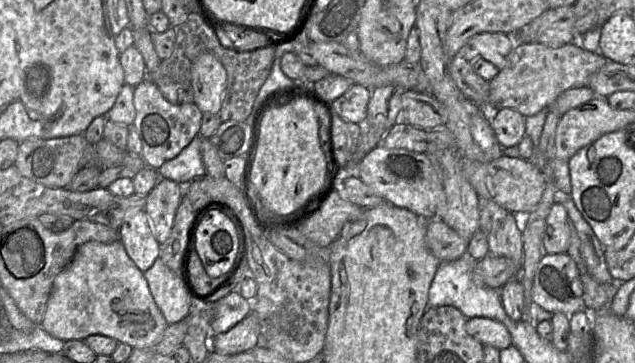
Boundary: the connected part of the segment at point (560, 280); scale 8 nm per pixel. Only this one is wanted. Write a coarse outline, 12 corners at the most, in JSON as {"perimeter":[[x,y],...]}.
{"perimeter":[[567,253],[543,254],[532,301],[567,316],[585,310]]}

